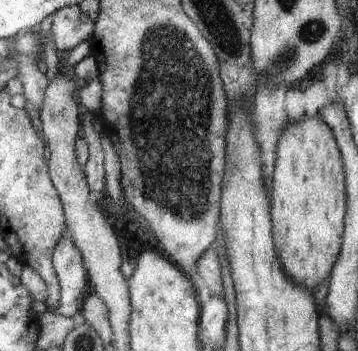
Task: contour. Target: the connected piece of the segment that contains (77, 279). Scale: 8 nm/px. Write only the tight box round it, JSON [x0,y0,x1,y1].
[40,227,89,318]

